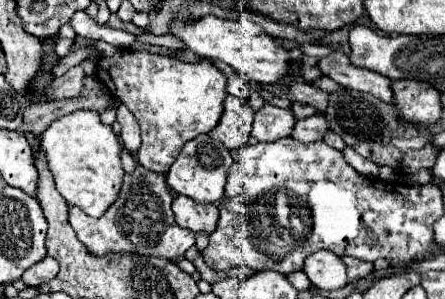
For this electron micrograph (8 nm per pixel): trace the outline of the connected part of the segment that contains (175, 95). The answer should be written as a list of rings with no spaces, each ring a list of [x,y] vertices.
[[[119,49],[113,57],[103,57],[99,61],[97,77],[139,121],[143,145],[139,147],[137,161],[155,173],[167,173],[181,147],[189,139],[209,133],[223,115],[227,79],[209,61],[191,65],[173,57]]]

